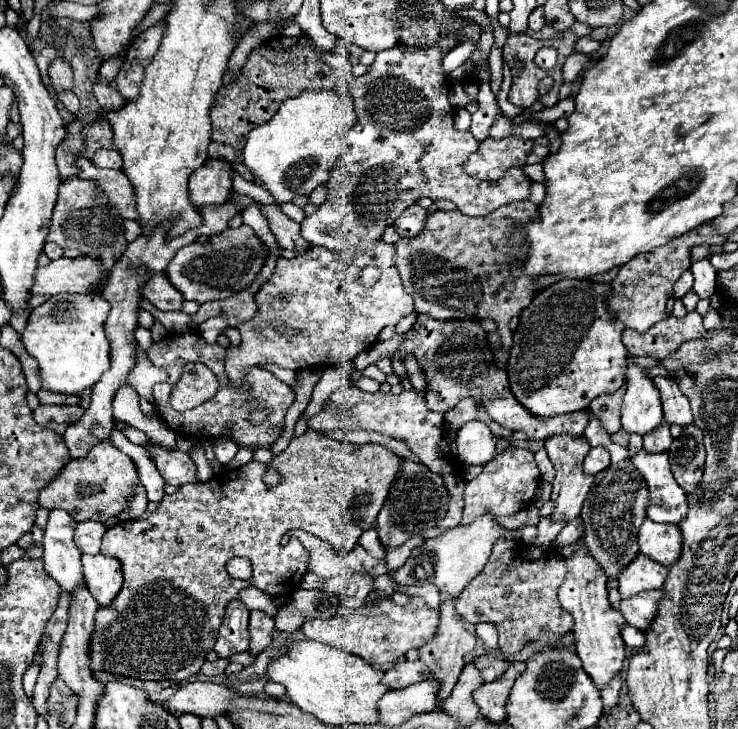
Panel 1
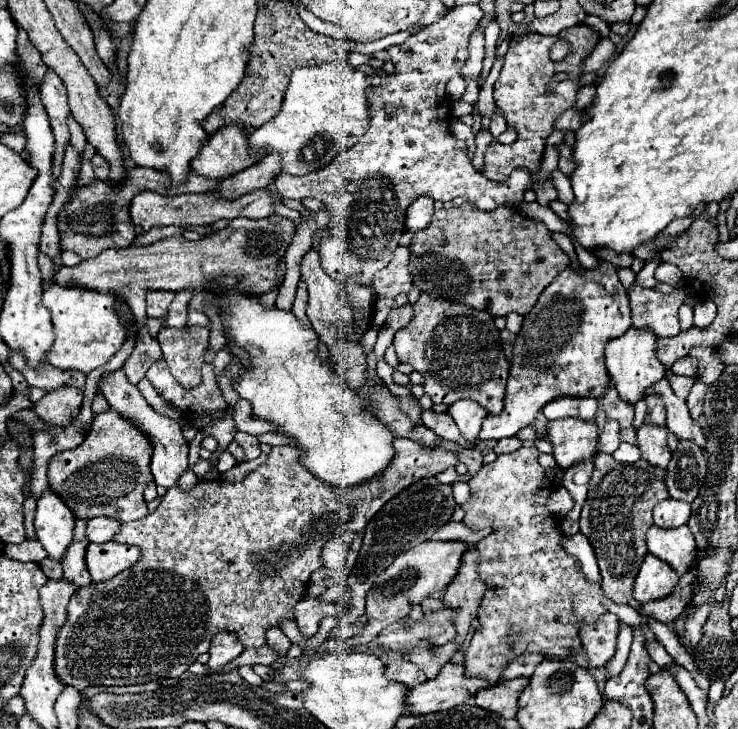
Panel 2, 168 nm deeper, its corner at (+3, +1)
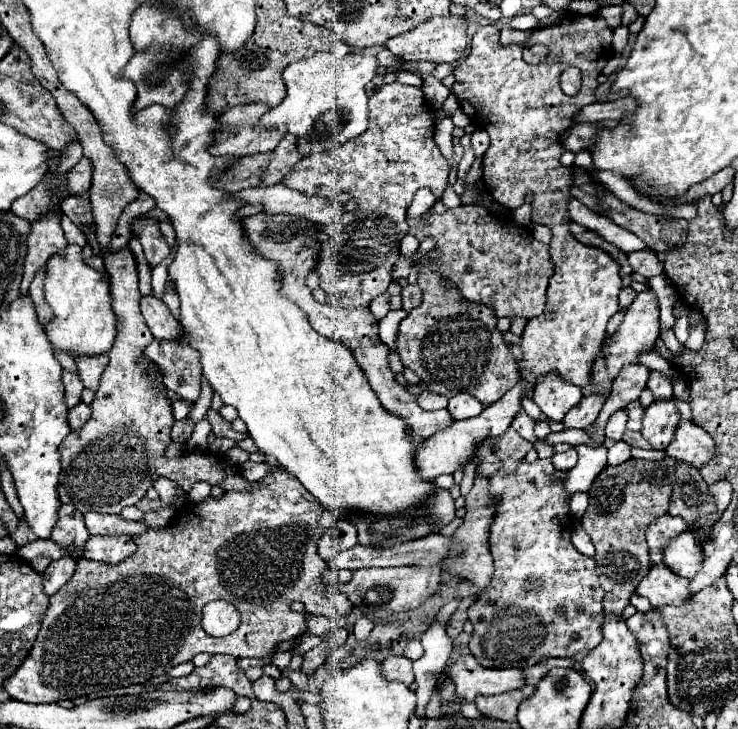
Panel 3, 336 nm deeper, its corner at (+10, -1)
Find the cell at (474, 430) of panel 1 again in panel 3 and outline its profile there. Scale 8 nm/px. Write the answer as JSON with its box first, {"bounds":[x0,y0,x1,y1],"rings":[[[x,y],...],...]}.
{"bounds":[448,394,484,420],"rings":[[[458,394],[458,396],[450,398],[448,410],[450,410],[452,418],[466,420],[470,416],[478,416],[484,410],[484,406],[474,396],[470,396],[470,394]]]}

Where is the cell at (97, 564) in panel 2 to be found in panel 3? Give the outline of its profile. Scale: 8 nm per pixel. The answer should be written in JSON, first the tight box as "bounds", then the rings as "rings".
{"bounds":[84,534,136,564],"rings":[[[128,534],[90,536],[84,546],[84,558],[106,564],[118,564],[124,558],[132,556],[134,552],[136,552],[136,544]]]}

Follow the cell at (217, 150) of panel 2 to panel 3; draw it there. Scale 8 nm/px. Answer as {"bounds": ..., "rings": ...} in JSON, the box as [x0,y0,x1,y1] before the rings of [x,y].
{"bounds":[210,102,286,156],"rings":[[[252,102],[246,106],[236,106],[236,108],[226,110],[220,116],[222,130],[216,132],[216,142],[210,146],[210,154],[212,156],[250,156],[256,152],[274,150],[274,146],[278,146],[278,142],[286,136],[286,130],[282,130],[282,128],[262,130],[260,126],[256,126],[268,110],[270,110],[270,106],[266,106],[264,102]]]}

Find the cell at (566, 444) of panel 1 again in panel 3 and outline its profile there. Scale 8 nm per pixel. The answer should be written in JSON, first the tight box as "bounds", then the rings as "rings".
{"bounds":[564,392,604,430],"rings":[[[592,392],[590,396],[584,396],[582,402],[578,402],[578,406],[574,406],[574,410],[566,414],[564,426],[586,430],[586,426],[594,424],[594,420],[598,418],[602,406],[604,406],[604,396],[600,392]]]}

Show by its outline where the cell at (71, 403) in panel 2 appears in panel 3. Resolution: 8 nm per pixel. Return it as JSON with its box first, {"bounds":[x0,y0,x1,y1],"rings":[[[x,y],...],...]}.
{"bounds":[62,370,84,408],"rings":[[[64,370],[62,380],[64,380],[64,388],[66,388],[66,404],[68,404],[68,408],[74,408],[80,402],[80,394],[84,390],[82,380],[78,378],[76,372],[70,372],[70,370]]]}

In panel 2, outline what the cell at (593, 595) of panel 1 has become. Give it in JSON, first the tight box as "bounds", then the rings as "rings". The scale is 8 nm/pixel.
{"bounds":[579,612,619,668],"rings":[[[605,612],[593,624],[583,622],[579,638],[583,644],[583,652],[587,654],[589,660],[589,668],[601,668],[615,656],[617,636],[619,636],[617,628],[619,628],[619,618],[609,612]]]}

